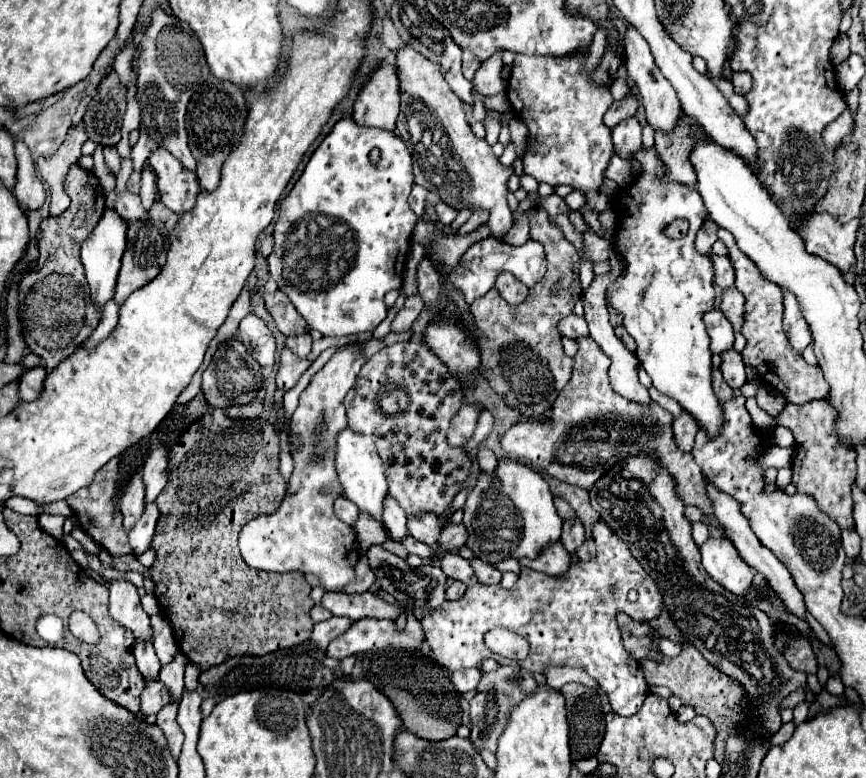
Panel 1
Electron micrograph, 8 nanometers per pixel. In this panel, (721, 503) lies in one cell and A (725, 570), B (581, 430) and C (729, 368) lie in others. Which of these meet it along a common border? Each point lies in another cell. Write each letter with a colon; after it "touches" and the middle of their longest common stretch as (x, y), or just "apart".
A: touches (737, 552)
B: touches (711, 506)
C: apart

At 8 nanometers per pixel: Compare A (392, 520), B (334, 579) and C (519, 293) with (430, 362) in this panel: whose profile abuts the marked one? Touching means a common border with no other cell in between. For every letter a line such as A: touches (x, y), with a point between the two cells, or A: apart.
A: touches (399, 505)
B: touches (348, 391)
C: apart

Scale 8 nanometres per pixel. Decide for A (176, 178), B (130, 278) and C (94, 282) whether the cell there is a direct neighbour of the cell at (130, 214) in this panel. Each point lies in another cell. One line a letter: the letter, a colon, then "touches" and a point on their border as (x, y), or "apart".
A: apart
B: touches (139, 219)
C: touches (120, 216)

